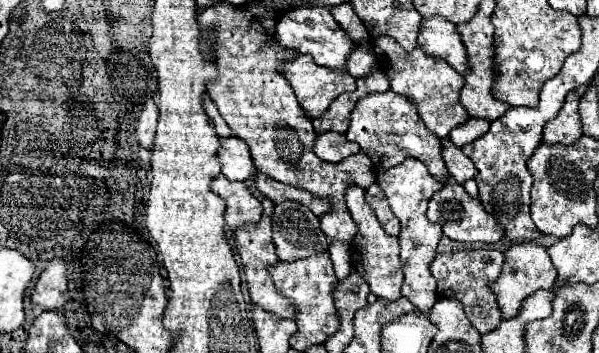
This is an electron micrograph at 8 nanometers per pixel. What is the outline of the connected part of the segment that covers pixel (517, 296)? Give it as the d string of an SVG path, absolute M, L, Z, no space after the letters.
M522 242L522 244L514 244L510 250L504 252L506 262L502 268L500 278L492 284L492 290L498 298L498 306L502 308L502 316L504 318L512 318L516 314L516 310L520 308L520 302L530 296L532 292L540 290L540 288L552 288L554 280L556 280L556 270L550 262L550 256L546 254L546 248L536 244L536 242Z

